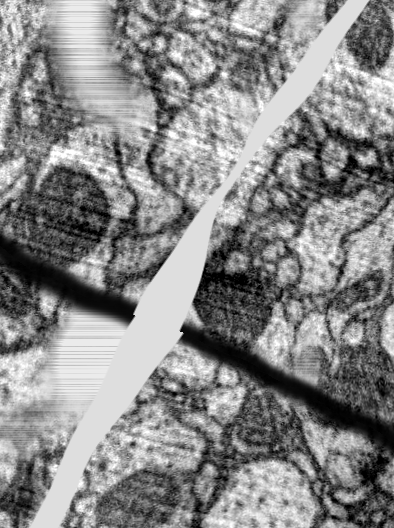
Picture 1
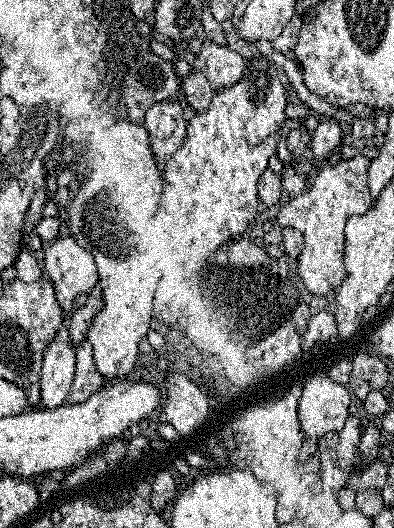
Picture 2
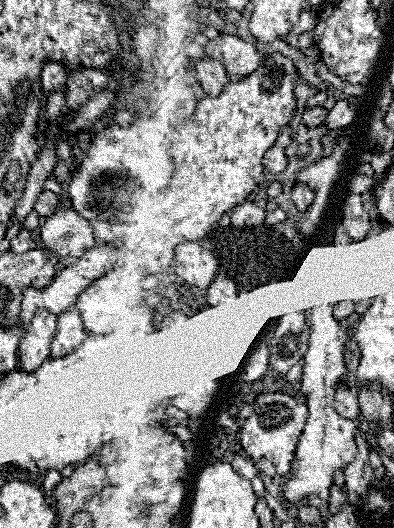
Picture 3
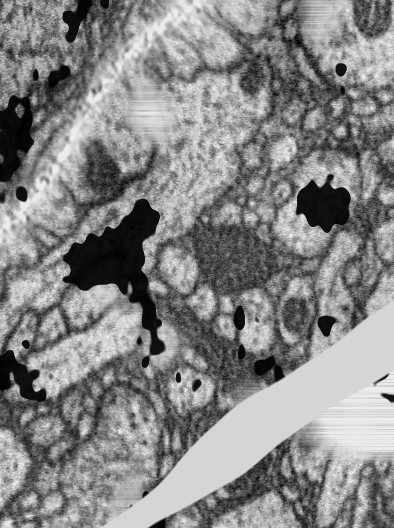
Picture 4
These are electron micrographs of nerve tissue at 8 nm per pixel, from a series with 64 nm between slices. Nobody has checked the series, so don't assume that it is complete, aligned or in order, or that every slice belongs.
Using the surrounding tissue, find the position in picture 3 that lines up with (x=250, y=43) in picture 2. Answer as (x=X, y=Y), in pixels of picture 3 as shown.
(x=265, y=34)

